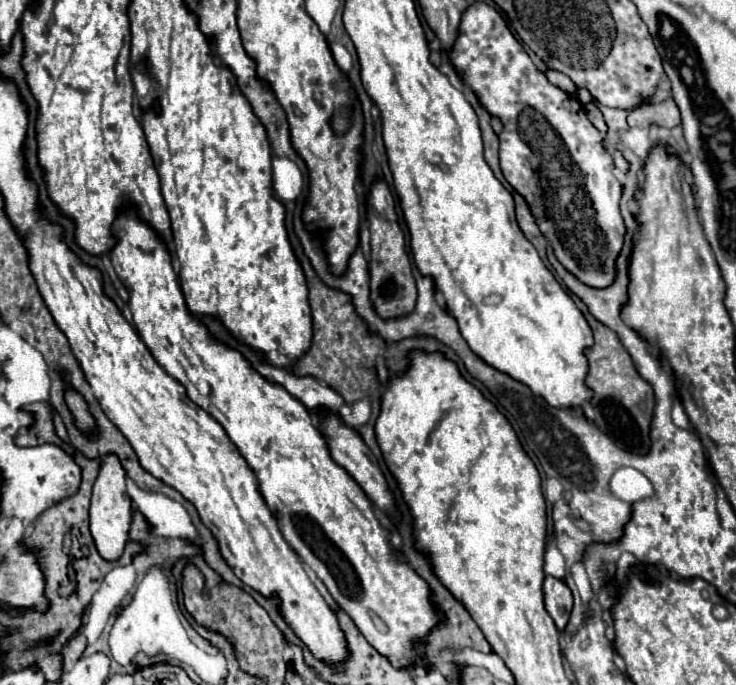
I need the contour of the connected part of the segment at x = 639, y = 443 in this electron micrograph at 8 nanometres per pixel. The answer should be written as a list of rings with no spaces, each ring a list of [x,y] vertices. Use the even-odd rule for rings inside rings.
[[[571,294],[571,298],[579,306],[579,310],[585,314],[585,318],[593,330],[593,340],[595,340],[593,346],[585,350],[585,356],[589,362],[589,372],[585,376],[585,384],[587,384],[587,388],[593,390],[593,396],[591,396],[591,408],[595,410],[593,420],[601,428],[601,432],[605,432],[619,448],[635,452],[635,454],[645,454],[651,444],[649,424],[651,424],[653,406],[655,406],[653,390],[637,374],[637,370],[631,362],[631,356],[619,342],[617,334],[611,328],[607,328],[605,324],[601,324],[599,320],[595,320],[589,314],[587,306],[575,294]]]

